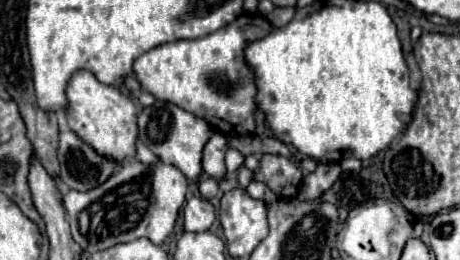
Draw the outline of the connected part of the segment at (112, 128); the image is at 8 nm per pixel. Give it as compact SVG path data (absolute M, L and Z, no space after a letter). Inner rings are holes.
M79 69L71 75L67 89L67 107L65 119L67 125L97 149L97 153L109 153L109 157L117 157L117 161L125 161L135 155L135 139L137 139L137 109L133 101L121 93L115 85L105 85L97 81L91 71Z

